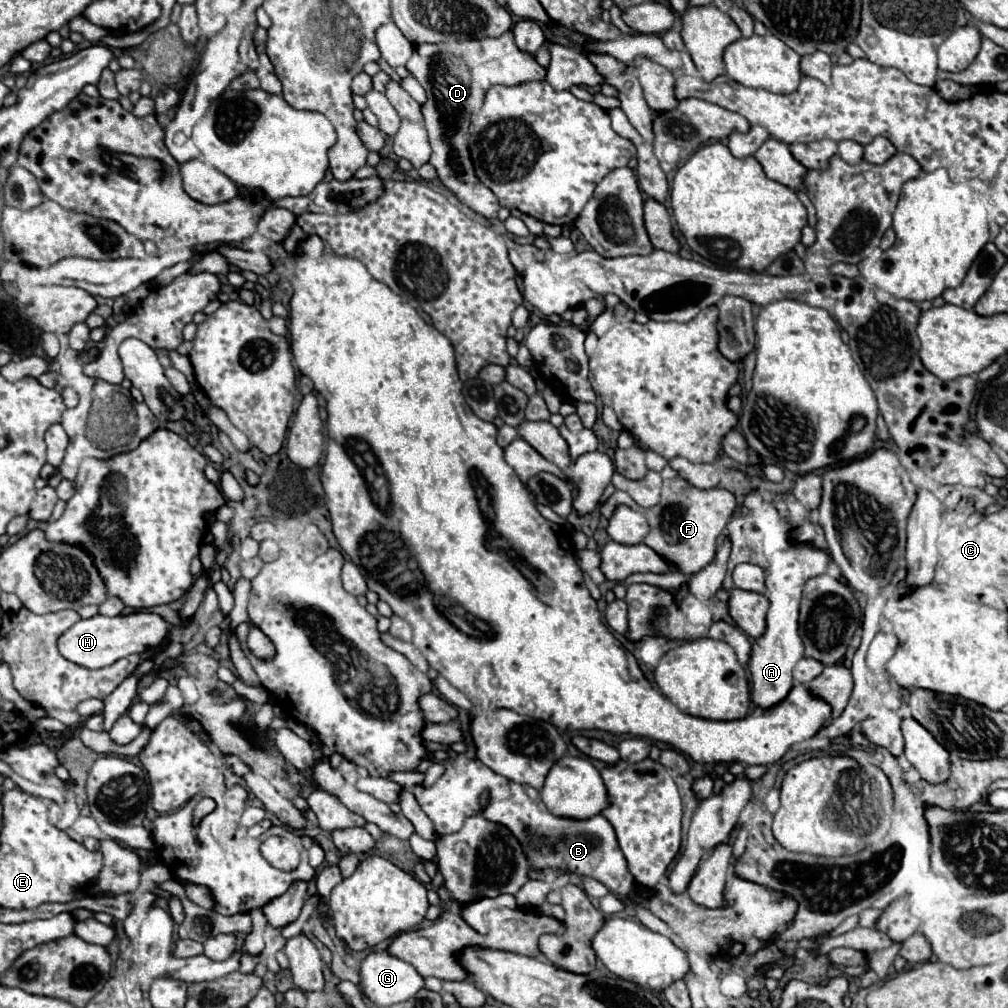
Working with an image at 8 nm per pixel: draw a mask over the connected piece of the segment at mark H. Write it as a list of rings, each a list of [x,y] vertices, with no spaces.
[[[137,612],[115,618],[97,614],[93,618],[79,620],[69,630],[65,630],[57,640],[57,650],[65,660],[75,662],[83,668],[105,668],[129,654],[141,654],[147,648],[157,648],[165,636],[167,636],[167,622],[157,614]]]

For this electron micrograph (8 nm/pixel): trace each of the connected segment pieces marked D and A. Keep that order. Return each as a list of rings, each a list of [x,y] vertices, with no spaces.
[[[511,32],[499,38],[417,44],[405,68],[427,92],[427,102],[421,104],[421,114],[433,150],[429,164],[435,166],[439,180],[463,204],[485,218],[497,218],[495,214],[499,210],[499,202],[495,194],[475,176],[475,168],[469,156],[467,136],[473,112],[481,110],[485,94],[491,86],[517,86],[523,82],[545,80],[547,72],[535,62],[535,58],[529,58],[529,54],[521,54],[521,50],[517,50]]]
[[[797,544],[793,550],[781,554],[781,558],[769,562],[769,574],[765,580],[767,600],[771,602],[767,612],[767,626],[765,632],[753,642],[749,660],[751,700],[759,708],[777,706],[787,698],[793,688],[793,668],[803,658],[803,642],[797,630],[801,590],[809,578],[825,574],[827,564],[829,560],[823,550],[815,550],[805,544]]]

